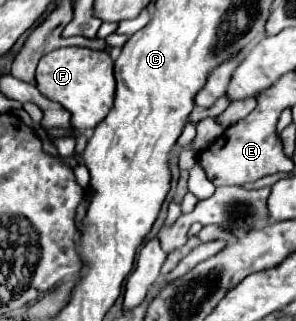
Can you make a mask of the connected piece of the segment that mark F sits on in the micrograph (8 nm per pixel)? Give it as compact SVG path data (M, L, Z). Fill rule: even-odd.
M57 48L45 54L35 70L37 90L51 102L59 102L71 114L75 130L93 130L111 110L115 98L113 60L101 50Z

